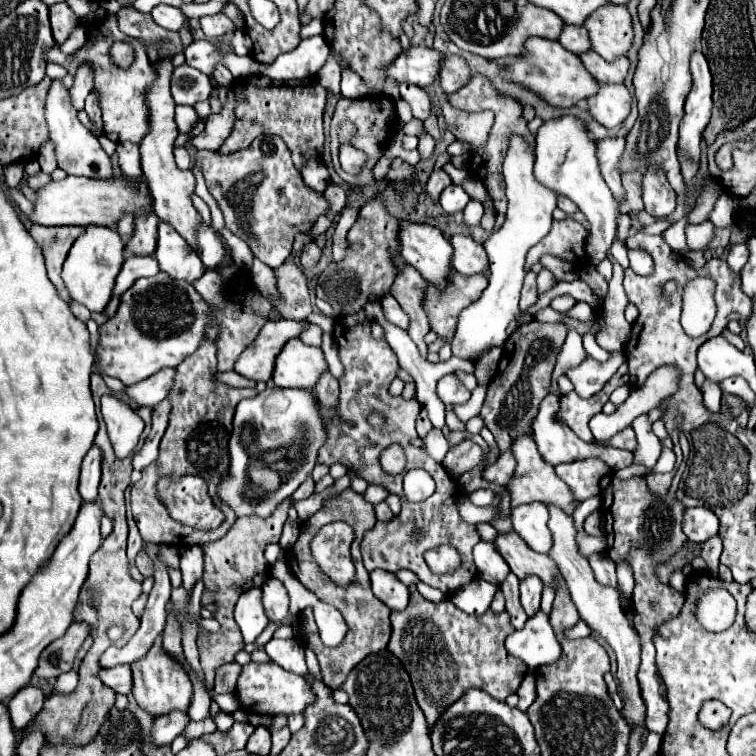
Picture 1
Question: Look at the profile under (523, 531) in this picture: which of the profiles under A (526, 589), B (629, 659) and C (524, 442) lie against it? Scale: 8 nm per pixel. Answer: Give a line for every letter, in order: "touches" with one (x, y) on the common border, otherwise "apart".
A: apart
B: touches (548, 528)
C: touches (530, 503)

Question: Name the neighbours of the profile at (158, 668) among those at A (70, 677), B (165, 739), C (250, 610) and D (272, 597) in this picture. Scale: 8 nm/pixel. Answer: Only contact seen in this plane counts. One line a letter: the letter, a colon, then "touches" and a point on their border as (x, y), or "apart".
A: apart
B: touches (172, 711)
C: apart
D: apart

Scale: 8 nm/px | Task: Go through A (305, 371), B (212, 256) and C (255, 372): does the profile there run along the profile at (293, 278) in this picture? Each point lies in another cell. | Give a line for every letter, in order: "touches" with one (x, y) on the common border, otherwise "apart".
A: apart
B: apart
C: touches (289, 318)

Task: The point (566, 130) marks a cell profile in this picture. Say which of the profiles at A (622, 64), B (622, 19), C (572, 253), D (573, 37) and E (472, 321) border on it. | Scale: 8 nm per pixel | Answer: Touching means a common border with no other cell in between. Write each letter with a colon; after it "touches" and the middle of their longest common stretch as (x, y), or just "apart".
A: apart
B: apart
C: touches (584, 244)
D: apart
E: touches (536, 179)

